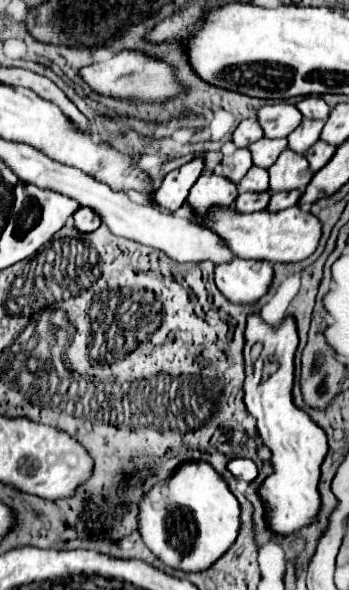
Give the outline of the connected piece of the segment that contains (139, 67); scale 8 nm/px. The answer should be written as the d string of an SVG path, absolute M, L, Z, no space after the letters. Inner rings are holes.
M122 51L108 61L84 67L84 69L80 69L80 75L96 93L112 95L112 97L140 97L142 101L150 101L150 103L166 101L166 97L172 97L178 91L184 91L174 81L172 69L166 63L148 59L146 55L140 55L136 51Z

